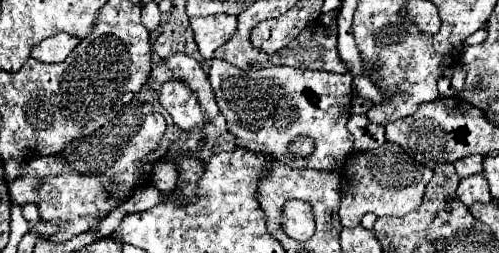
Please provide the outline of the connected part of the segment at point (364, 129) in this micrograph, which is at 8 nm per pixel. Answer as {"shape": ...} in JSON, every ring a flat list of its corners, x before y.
{"shape":[[352,114,347,122,347,129,353,134,354,152,361,152,379,148,385,142,385,127,381,124,373,124,369,122,369,118,365,115]]}

